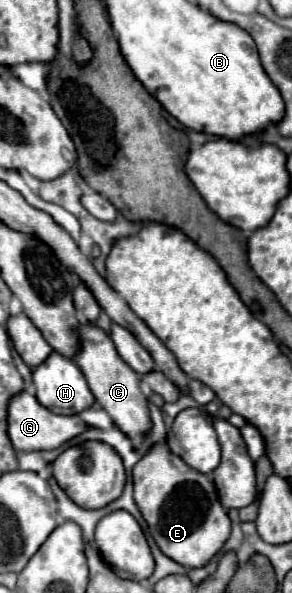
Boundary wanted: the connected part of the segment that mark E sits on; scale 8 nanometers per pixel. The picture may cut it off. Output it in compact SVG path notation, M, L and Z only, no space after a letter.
M166 442L154 444L134 466L134 500L160 550L186 568L200 568L208 564L208 560L224 546L226 538L230 536L230 518L218 500L212 474L202 474L186 466L180 456L170 452Z

